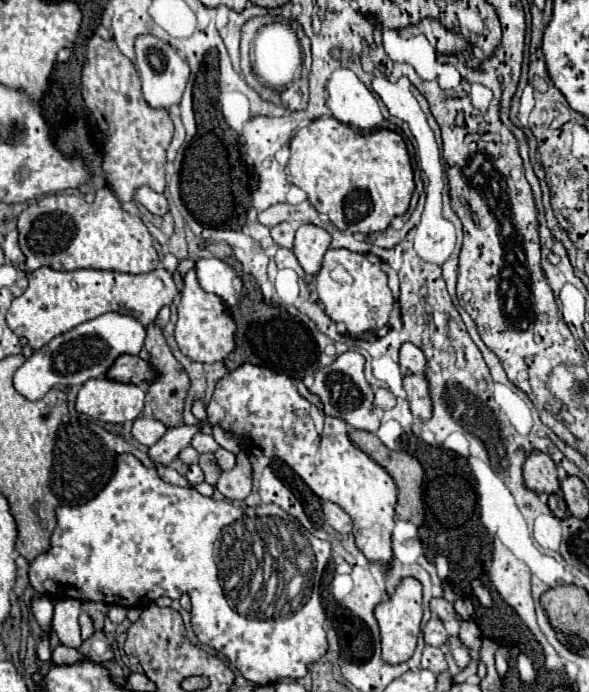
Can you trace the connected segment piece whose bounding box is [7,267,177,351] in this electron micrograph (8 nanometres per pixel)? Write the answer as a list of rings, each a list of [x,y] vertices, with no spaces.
[[[41,267],[27,275],[27,291],[13,299],[7,313],[7,325],[19,337],[25,337],[29,345],[39,351],[53,337],[71,331],[75,325],[95,319],[107,311],[123,311],[135,315],[145,327],[155,321],[161,307],[171,305],[177,295],[173,275],[161,267],[131,275],[119,271],[97,271],[97,269],[75,269],[75,271],[55,271],[51,267]]]

